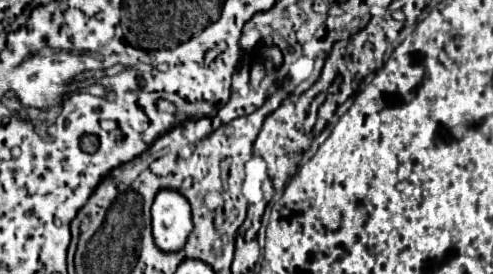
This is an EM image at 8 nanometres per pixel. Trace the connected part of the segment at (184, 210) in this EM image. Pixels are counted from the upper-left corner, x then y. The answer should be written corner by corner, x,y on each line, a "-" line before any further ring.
161,190
151,208
155,246
163,252
177,252
193,230
191,206
175,190

